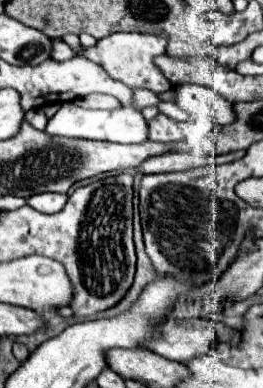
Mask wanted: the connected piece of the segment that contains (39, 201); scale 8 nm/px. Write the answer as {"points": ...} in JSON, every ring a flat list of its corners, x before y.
{"points":[[40,193,40,195,32,195,28,199,28,205,42,213,58,213,66,205,66,199,68,195,60,195,60,193]]}

